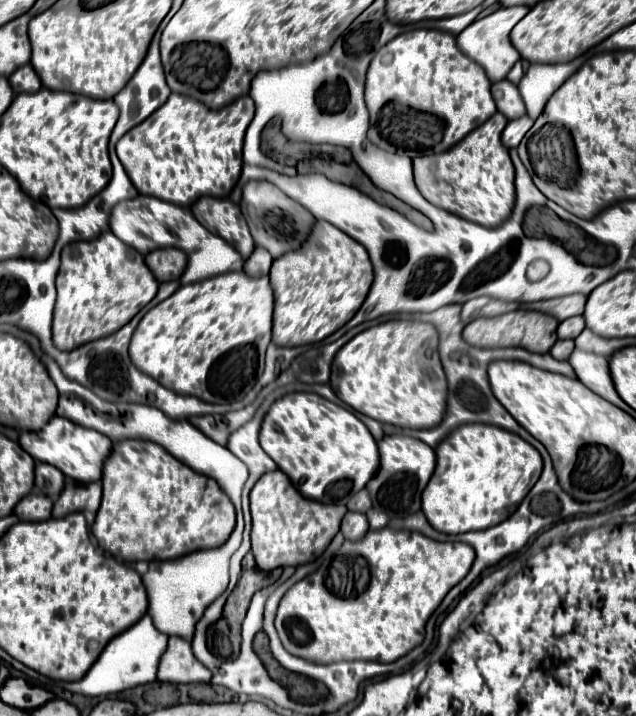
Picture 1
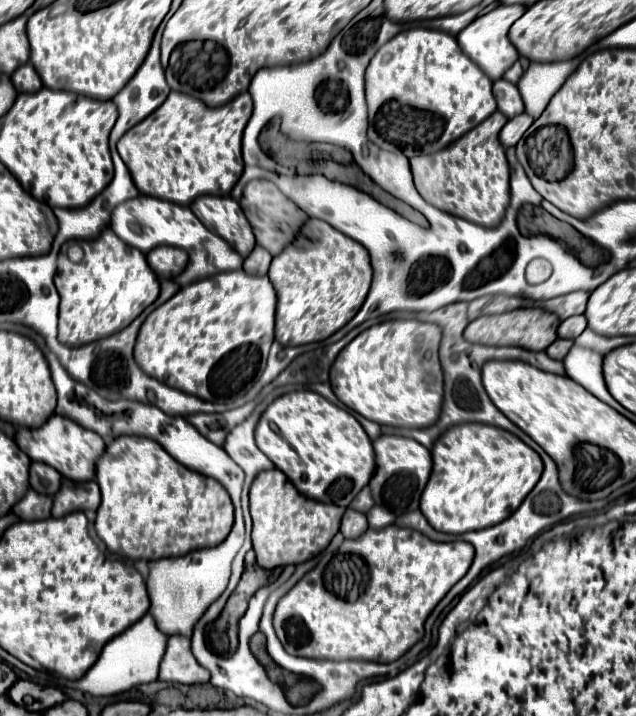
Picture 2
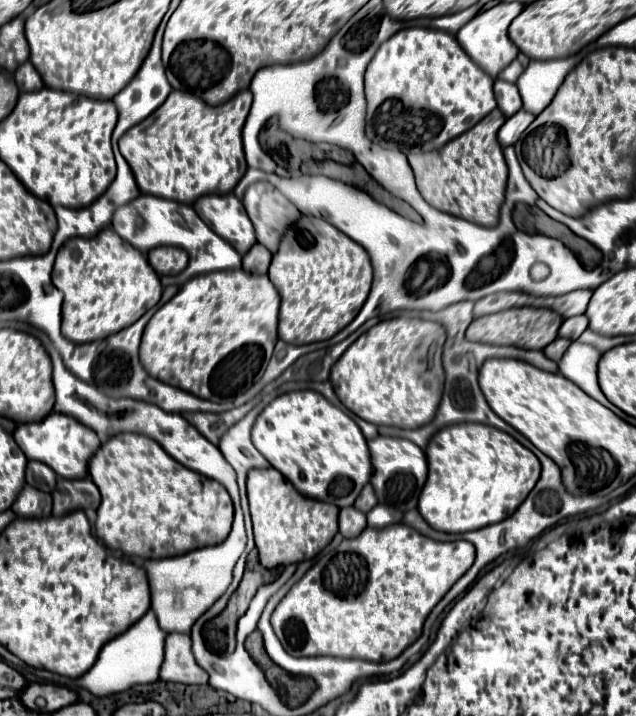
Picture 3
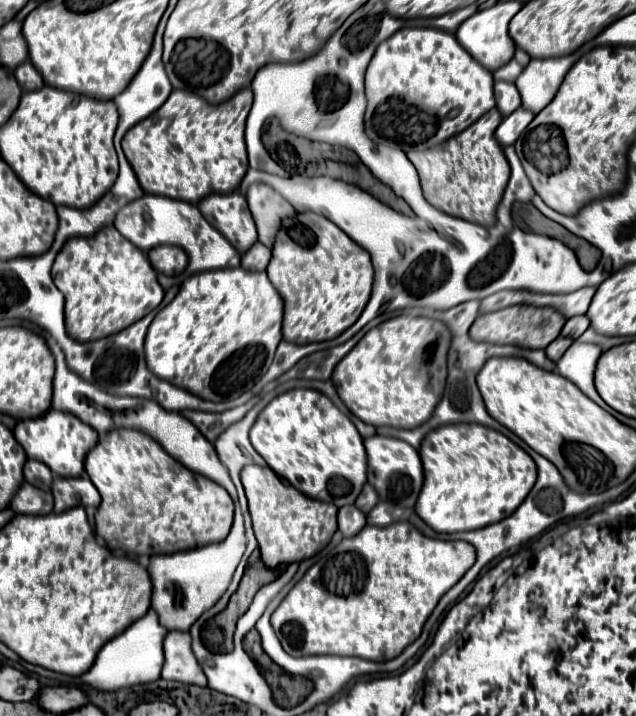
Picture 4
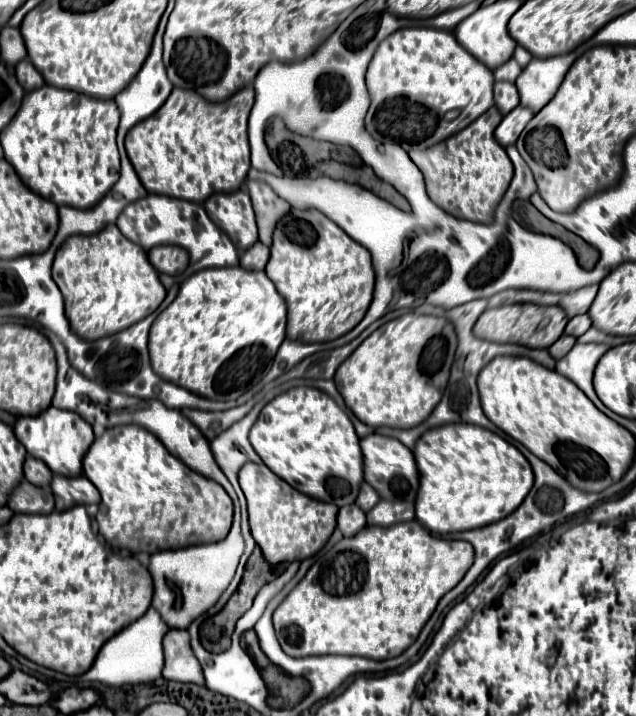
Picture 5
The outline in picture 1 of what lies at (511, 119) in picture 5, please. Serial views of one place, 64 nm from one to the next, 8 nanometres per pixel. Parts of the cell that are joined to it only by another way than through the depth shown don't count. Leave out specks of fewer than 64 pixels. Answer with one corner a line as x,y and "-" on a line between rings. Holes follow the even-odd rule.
522,116
518,120
510,120
502,132
502,144
506,148
516,148
520,144
520,140
524,138
524,134
532,128
534,120
528,116

